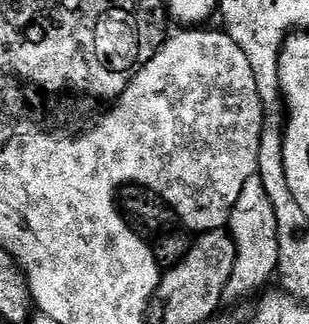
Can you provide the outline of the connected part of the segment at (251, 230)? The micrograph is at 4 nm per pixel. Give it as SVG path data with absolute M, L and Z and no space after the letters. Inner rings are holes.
M257 175L248 178L240 199L230 214L228 232L236 248L236 263L233 264L232 276L225 285L223 299L234 302L262 287L270 278L273 279L278 269L279 245L276 243L276 216L271 201L263 188L263 181Z

